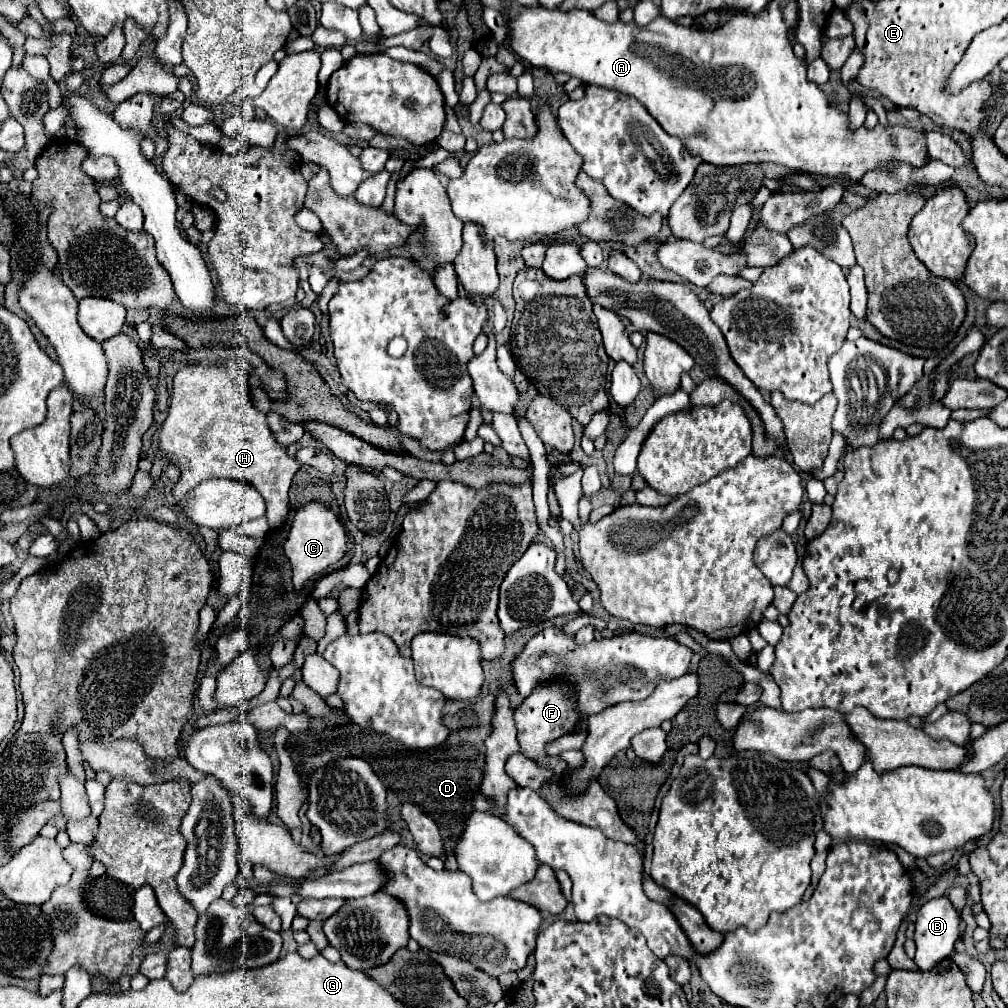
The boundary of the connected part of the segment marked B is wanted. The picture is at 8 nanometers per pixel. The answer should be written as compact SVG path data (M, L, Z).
M948 896L928 900L916 916L916 956L918 970L934 968L942 958L954 950L958 938L958 910L952 906Z

